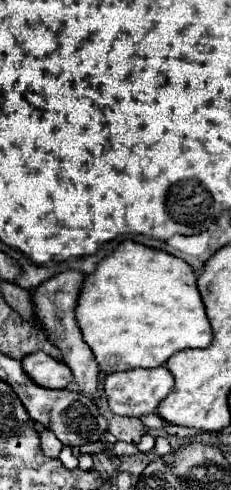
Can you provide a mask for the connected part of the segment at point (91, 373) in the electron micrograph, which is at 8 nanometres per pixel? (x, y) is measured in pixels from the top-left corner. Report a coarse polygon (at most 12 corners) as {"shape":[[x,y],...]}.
{"shape":[[62,271],[34,293],[34,313],[72,369],[100,403],[98,365],[76,323],[86,275]]}

